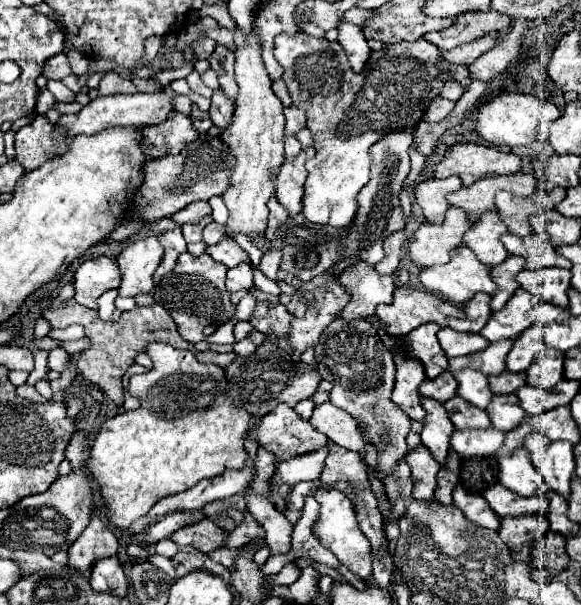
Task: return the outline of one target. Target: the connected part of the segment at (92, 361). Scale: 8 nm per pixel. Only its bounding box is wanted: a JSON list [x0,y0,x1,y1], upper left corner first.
[42,299,236,407]

